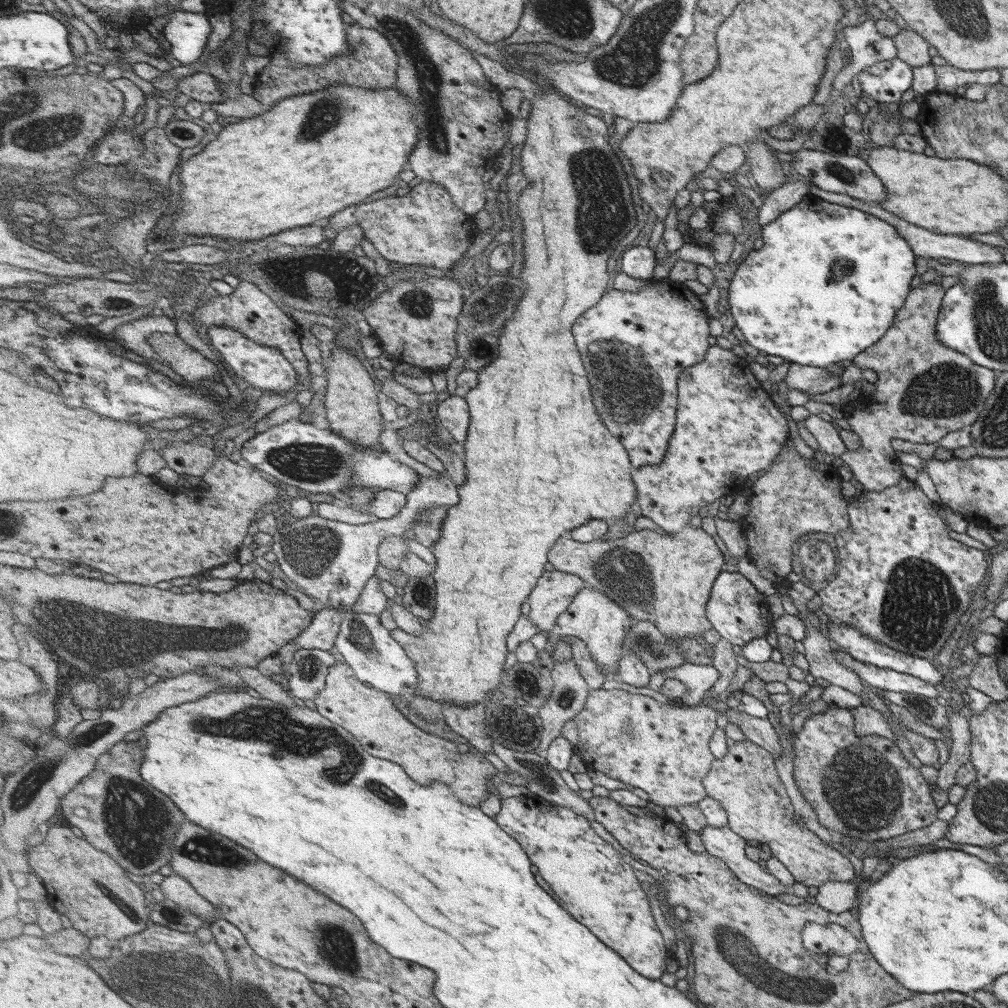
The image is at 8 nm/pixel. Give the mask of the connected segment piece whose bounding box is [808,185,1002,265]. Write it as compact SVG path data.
M811 185L808 194L829 203L845 206L846 208L853 208L854 210L861 210L861 212L866 212L866 214L870 214L871 216L879 218L879 220L884 220L887 222L887 224L894 226L899 234L905 238L905 240L908 242L908 245L912 247L912 250L917 257L924 259L931 258L936 260L938 258L944 258L949 259L949 261L957 261L967 265L986 263L997 264L1002 261L1002 254L997 251L997 247L979 243L979 241L973 241L972 239L967 239L967 237L959 235L938 235L932 233L931 231L925 230L924 228L909 224L902 218L887 212L887 210L881 208L879 203L861 202L861 200L850 198L850 196L845 196L845 194L825 192L814 185Z

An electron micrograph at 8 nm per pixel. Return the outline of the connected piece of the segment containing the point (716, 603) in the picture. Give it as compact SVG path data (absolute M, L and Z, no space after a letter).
M720 572L713 581L709 600L705 603L705 618L721 639L732 646L743 647L755 638L761 638L769 626L769 614L763 594L738 572Z

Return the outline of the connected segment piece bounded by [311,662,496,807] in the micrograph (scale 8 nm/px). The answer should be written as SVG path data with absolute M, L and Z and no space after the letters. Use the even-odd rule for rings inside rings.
M336 662L331 666L327 686L311 705L331 722L354 734L367 753L400 764L423 786L443 781L453 787L462 803L478 807L491 795L489 779L495 774L496 766L489 759L469 752L461 754L455 742L417 728L397 710L389 693L362 682L349 663Z

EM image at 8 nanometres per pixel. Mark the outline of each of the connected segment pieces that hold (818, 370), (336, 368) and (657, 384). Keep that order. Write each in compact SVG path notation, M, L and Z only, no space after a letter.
M789 362L789 364L783 382L791 390L811 395L823 394L841 383L840 376L832 376L826 369L819 366L801 366L795 362Z
M330 346L328 367L325 369L327 387L324 390L326 419L330 429L362 448L381 449L379 440L383 432L383 416L377 396L378 388L373 377L369 376L371 369L364 359L357 359L347 349Z
M655 278L646 286L642 286L637 292L612 288L604 294L604 297L592 309L586 310L584 316L573 327L576 343L585 362L585 368L587 368L589 378L591 378L593 388L595 388L593 390L593 400L597 402L597 410L603 416L603 421L609 427L609 430L614 435L619 436L621 442L624 443L635 469L643 468L645 465L656 465L663 460L667 443L675 424L677 379L684 368L689 368L704 360L703 354L705 354L705 350L708 350L707 346L709 346L709 342L707 342L707 336L710 336L709 326L707 326L707 316L705 316L703 304L691 292L675 292L675 288L683 290L683 286L679 286L679 284L675 284L675 281L669 281L667 278L663 280Z

